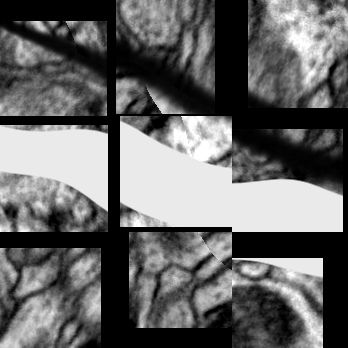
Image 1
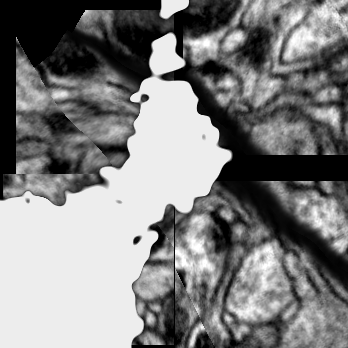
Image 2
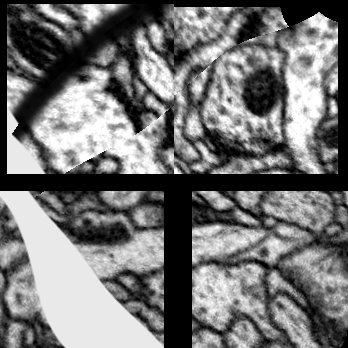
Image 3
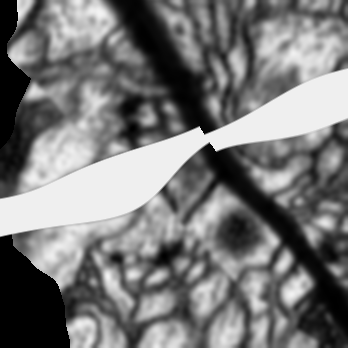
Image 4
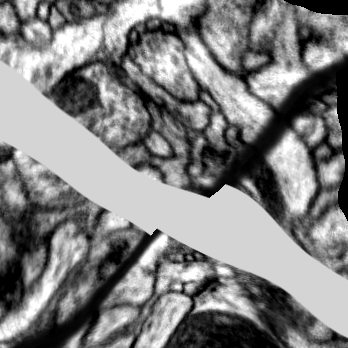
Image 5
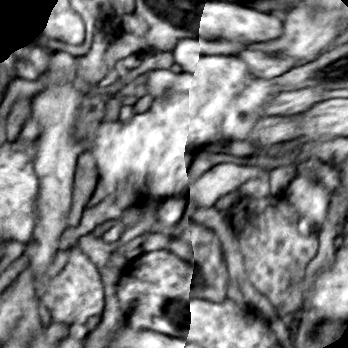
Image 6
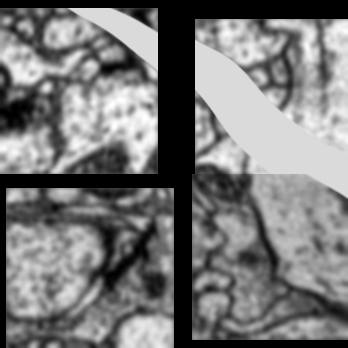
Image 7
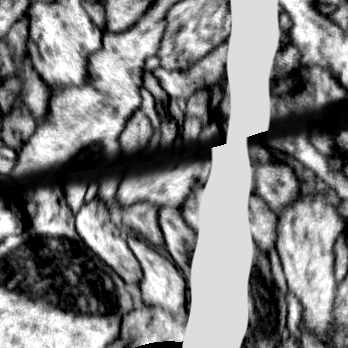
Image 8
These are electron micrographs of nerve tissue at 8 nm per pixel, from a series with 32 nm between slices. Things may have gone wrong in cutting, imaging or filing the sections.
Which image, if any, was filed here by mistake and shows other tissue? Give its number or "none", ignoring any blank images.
7

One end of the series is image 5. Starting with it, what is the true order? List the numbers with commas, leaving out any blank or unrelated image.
5, 8, 3, 6, 2, 1, 4

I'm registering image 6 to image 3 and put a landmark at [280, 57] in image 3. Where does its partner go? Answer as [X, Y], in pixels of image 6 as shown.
[219, 300]

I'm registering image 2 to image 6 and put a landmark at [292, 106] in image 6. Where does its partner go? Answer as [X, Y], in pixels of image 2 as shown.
[120, 105]

